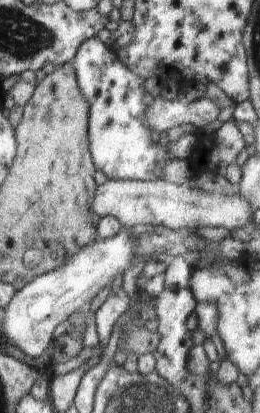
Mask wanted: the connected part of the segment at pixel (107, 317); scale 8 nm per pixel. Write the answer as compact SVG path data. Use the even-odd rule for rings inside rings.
M122 287L108 295L95 314L100 346L105 347L108 344L114 324L130 308L131 297L124 292Z

